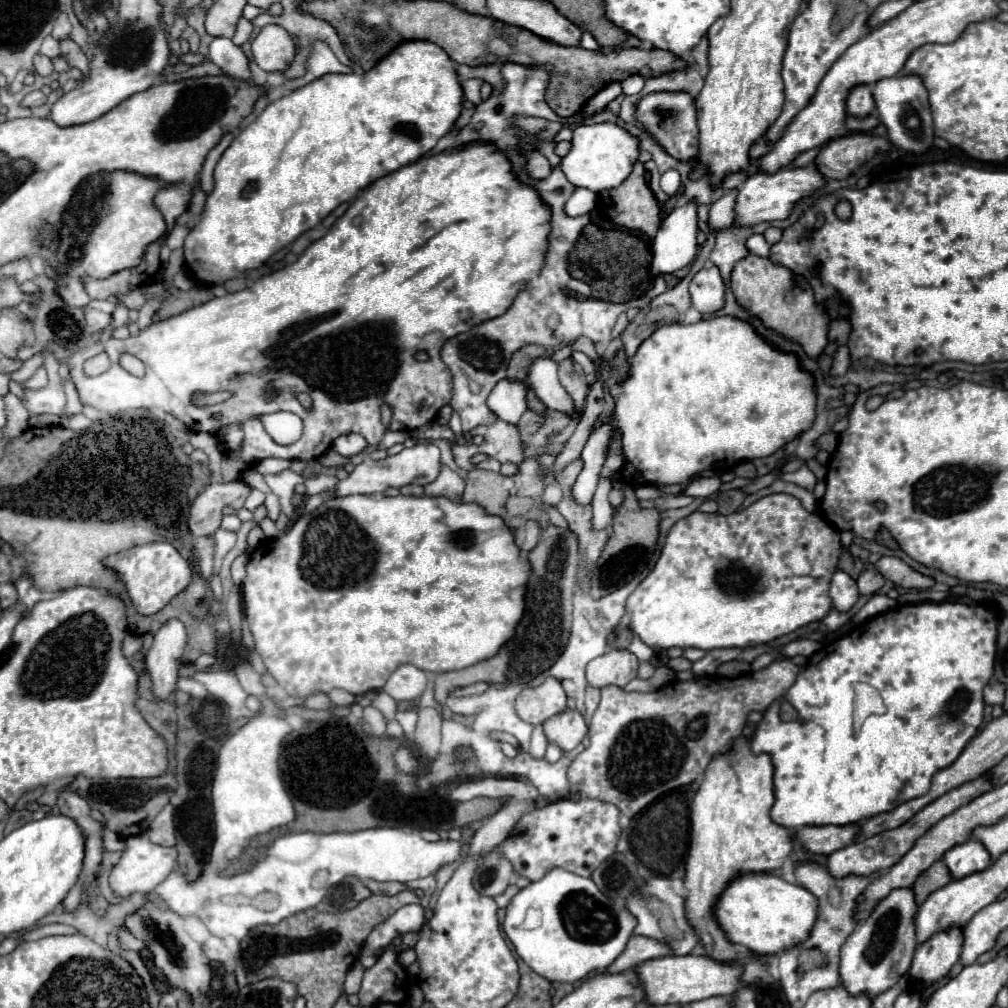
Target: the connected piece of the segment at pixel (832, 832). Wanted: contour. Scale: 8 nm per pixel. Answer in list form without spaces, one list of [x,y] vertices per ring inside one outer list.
[[[860,824],[846,826],[806,826],[796,830],[794,838],[812,854],[832,854],[856,840]]]

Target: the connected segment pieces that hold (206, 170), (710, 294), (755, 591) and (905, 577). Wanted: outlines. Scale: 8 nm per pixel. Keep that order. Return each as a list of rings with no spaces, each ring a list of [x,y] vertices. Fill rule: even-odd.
[[[228,134],[228,136],[224,136],[222,140],[220,140],[220,144],[208,154],[208,158],[206,158],[206,162],[204,162],[204,168],[202,168],[202,174],[200,174],[200,188],[204,190],[204,194],[210,194],[210,190],[214,188],[214,166],[216,166],[216,162],[218,162],[218,158],[222,156],[222,152],[230,146],[230,142],[232,142],[232,138],[234,138],[234,134]]]
[[[716,266],[700,270],[690,282],[692,306],[702,314],[712,314],[724,306],[724,282]]]
[[[772,494],[766,498],[760,498],[752,506],[738,510],[730,516],[718,516],[718,514],[702,514],[702,512],[692,512],[688,518],[676,522],[672,530],[666,536],[666,544],[662,548],[660,560],[656,562],[654,570],[642,580],[642,584],[630,594],[626,602],[626,614],[630,614],[630,628],[636,636],[642,638],[652,648],[702,648],[702,650],[714,650],[714,648],[748,648],[756,644],[766,644],[774,638],[786,636],[800,626],[806,626],[810,622],[822,620],[830,610],[832,610],[832,600],[828,596],[830,588],[830,578],[838,566],[838,556],[840,556],[840,532],[836,526],[826,522],[820,514],[810,514],[798,498],[790,494]]]
[[[884,556],[874,566],[878,566],[878,570],[882,570],[884,578],[892,580],[894,584],[898,584],[902,588],[928,590],[928,588],[932,588],[936,584],[934,578],[916,572],[912,566],[908,566],[904,560],[900,560],[896,556]]]

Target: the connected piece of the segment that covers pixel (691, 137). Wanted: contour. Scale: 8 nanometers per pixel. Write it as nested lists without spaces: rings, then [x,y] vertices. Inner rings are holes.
[[[656,92],[648,94],[638,102],[636,118],[646,126],[646,130],[656,138],[656,142],[674,158],[688,162],[698,152],[698,126],[696,126],[696,106],[690,94],[670,94]]]

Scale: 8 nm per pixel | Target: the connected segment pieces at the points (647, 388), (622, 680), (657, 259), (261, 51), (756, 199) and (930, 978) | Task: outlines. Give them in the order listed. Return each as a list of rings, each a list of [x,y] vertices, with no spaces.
[[[714,316],[708,320],[700,320],[696,324],[670,324],[662,326],[662,330],[656,330],[642,346],[638,348],[638,354],[630,362],[630,378],[622,382],[622,386],[610,386],[610,392],[614,396],[616,410],[610,416],[604,416],[596,422],[600,426],[602,422],[610,422],[614,426],[614,432],[622,432],[622,444],[624,444],[624,468],[622,476],[628,484],[638,486],[638,484],[680,484],[690,480],[694,474],[716,468],[720,462],[724,462],[724,468],[742,462],[742,460],[754,460],[754,458],[764,458],[774,454],[778,448],[786,446],[794,438],[798,438],[802,432],[806,432],[816,418],[816,386],[814,386],[814,376],[806,370],[802,370],[798,356],[792,352],[782,352],[776,350],[772,344],[768,344],[754,328],[750,322],[734,318],[734,316]]]
[[[610,650],[594,658],[586,668],[590,686],[602,688],[608,684],[626,686],[638,674],[638,658],[630,650]]]
[[[688,202],[672,210],[672,214],[664,218],[654,238],[652,272],[656,276],[672,274],[688,266],[698,252],[696,232],[698,232],[698,216],[694,202]]]
[[[268,24],[252,40],[252,56],[266,72],[284,72],[294,60],[294,40],[276,24]]]
[[[814,164],[804,168],[782,168],[774,174],[758,172],[754,176],[748,176],[736,198],[736,226],[754,226],[760,222],[786,220],[792,214],[798,200],[812,196],[824,184],[826,184],[826,178],[818,174],[818,168]]]
[[[952,926],[922,942],[916,948],[910,980],[920,986],[932,986],[942,980],[958,962],[962,952],[962,928]]]

